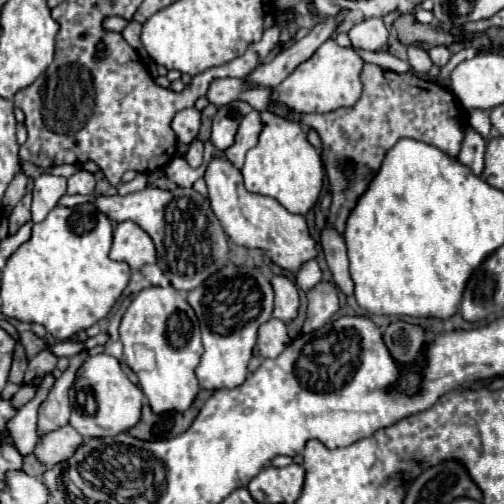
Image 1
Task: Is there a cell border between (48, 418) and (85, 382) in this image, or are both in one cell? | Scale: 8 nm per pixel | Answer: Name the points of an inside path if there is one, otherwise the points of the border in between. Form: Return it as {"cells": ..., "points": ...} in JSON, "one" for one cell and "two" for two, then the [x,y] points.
{"cells":"two","points":[[69,423],[71,407],[68,391],[75,381],[77,370],[80,369],[81,364],[83,364],[88,356]]}

